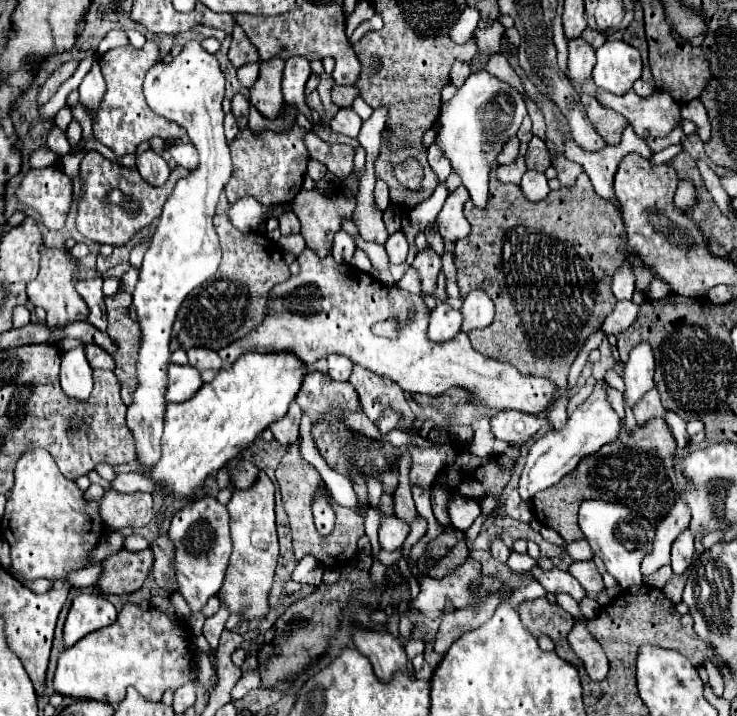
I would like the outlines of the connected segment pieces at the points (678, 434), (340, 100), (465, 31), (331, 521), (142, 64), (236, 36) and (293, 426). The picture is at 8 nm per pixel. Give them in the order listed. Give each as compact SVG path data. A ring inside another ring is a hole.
M665 411L665 413L663 413L663 419L667 421L669 431L673 433L673 439L675 439L675 443L677 443L677 447L683 449L683 447L689 443L687 423L685 423L681 417L677 417L673 411Z
M335 84L332 89L332 101L339 108L351 107L358 93L356 85L341 86Z
M465 7L457 23L451 27L451 33L449 33L451 39L457 43L465 43L473 35L477 23L479 23L479 11L475 7Z
M317 493L315 501L313 501L313 517L315 517L315 527L317 531L323 531L325 535L333 531L333 525L335 525L335 513L333 509L329 507L329 501L327 501L327 493Z
M149 39L149 41L145 43L145 47L141 47L141 49L135 49L135 47L127 45L127 47L109 49L105 55L99 57L99 65L101 65L103 77L105 77L105 81L107 81L107 93L105 93L105 97L103 97L103 101L101 101L101 107L99 107L97 116L94 117L93 113L90 112L93 119L93 134L95 139L109 147L111 151L115 151L117 155L135 153L135 149L139 147L139 143L149 141L151 137L157 137L157 135L159 135L161 139L171 139L171 137L181 139L181 137L187 135L181 125L177 125L177 123L173 123L173 121L169 121L169 119L165 119L165 117L153 113L153 111L147 107L147 101L145 101L145 97L143 97L143 79L145 79L147 69L151 69L151 67L157 65L157 63L161 63L161 53L159 53L157 41L153 41L153 39Z
M235 25L233 33L231 33L231 47L229 47L229 61L233 63L233 67L241 67L245 63L253 63L259 61L259 53L257 49L251 45L251 41L245 37L245 31Z
M293 401L293 403L289 405L287 415L285 415L283 419L271 423L269 429L273 431L273 435L275 435L275 439L277 439L279 443L291 445L291 443L295 443L297 437L299 437L299 421L301 421L301 407Z

